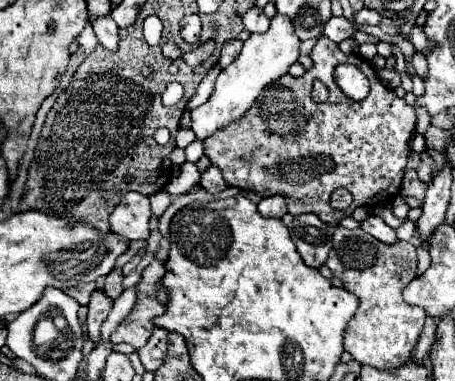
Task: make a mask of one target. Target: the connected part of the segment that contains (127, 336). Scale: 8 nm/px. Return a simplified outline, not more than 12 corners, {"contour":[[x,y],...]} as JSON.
{"contour":[[154,258],[137,285],[137,303],[115,329],[111,343],[141,349],[153,319],[165,307],[153,299],[163,279],[163,261]]}

